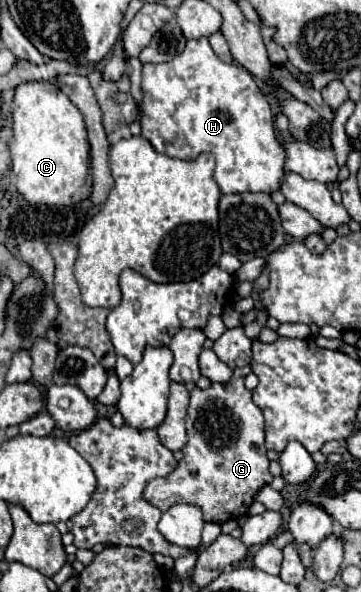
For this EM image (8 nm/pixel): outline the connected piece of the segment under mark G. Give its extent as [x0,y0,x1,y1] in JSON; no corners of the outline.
[142,365,272,523]

